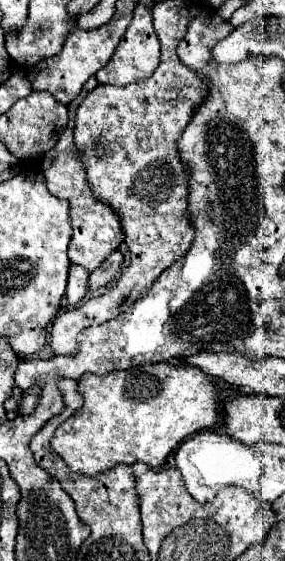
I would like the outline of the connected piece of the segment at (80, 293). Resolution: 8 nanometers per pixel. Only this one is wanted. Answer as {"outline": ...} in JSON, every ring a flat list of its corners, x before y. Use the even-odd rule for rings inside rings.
{"outline":[[79,264,69,268,69,284,67,284,67,292,65,292,65,300,67,304,77,304,85,298,87,294,87,270]]}

